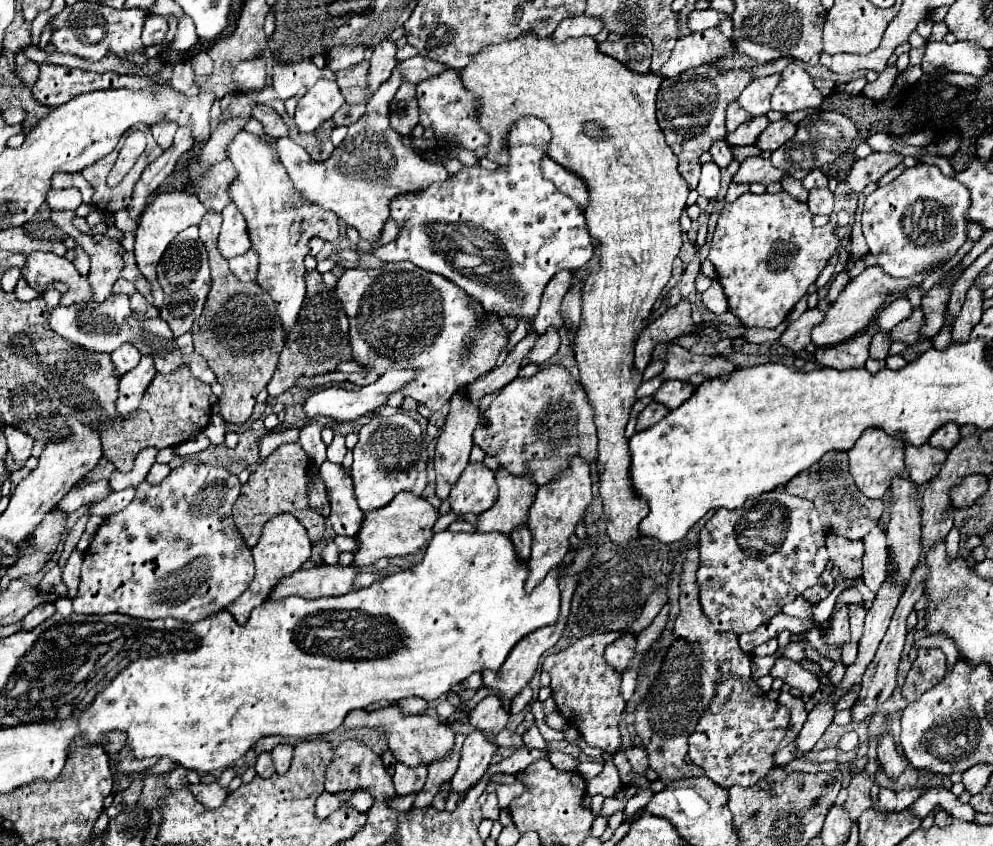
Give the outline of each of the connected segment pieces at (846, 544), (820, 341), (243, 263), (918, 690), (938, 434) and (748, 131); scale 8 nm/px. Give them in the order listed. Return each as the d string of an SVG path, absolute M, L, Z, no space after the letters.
M829 535L827 549L829 549L829 559L833 567L839 569L839 577L845 577L845 579L861 577L861 557L865 553L861 541L849 541L845 537Z
M877 265L867 267L859 277L855 277L855 279L849 281L849 285L841 291L839 299L827 309L825 321L813 329L813 343L817 347L837 345L837 343L847 341L853 335L865 331L875 321L875 317L885 307L885 303L889 301L891 295L905 293L911 287L919 287L927 277L929 275L915 275L913 279L893 279L893 277L885 275L885 271L881 271L881 267L877 267Z
M251 249L245 255L229 259L229 267L237 275L237 279L253 281L257 277L257 253Z
M919 649L917 659L905 679L903 697L915 703L929 687L935 687L945 677L945 653L941 649Z
M947 423L945 427L941 427L939 431L935 431L933 435L931 435L931 439L929 439L929 445L931 447L941 447L943 451L951 451L951 447L953 445L957 445L959 443L959 427L955 425L955 423Z
M763 115L763 117L753 117L753 121L741 125L735 133L729 133L729 135L727 135L727 143L729 143L731 147L755 145L755 141L757 141L759 135L767 129L769 123L771 123L771 121L769 121L767 115Z

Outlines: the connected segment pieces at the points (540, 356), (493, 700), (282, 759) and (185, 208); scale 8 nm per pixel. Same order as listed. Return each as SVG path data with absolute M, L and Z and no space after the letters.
M549 327L547 333L537 337L537 341L535 341L533 349L527 353L523 365L529 365L529 363L543 365L557 353L557 349L559 349L559 333L553 327Z
M489 695L483 701L479 701L469 715L469 725L487 735L497 735L507 725L507 721L509 721L509 711L495 695Z
M277 745L273 751L273 761L275 761L275 767L277 767L277 773L283 775L289 771L289 765L291 765L291 759L293 759L293 745Z
M185 191L159 193L155 197L155 201L151 205L147 205L147 209L143 211L143 215L139 219L139 227L135 231L135 259L137 259L137 267L139 267L141 275L147 281L155 281L155 267L157 267L161 255L165 253L167 245L171 243L171 239L175 239L175 235L181 233L183 229L187 229L191 225L199 225L205 211L207 209L203 207L203 203L195 195L187 195Z

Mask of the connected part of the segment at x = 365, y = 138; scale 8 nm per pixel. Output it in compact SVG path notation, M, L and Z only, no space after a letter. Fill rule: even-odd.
M395 69L391 77L375 91L361 119L349 127L347 139L323 163L313 161L309 153L289 137L279 139L277 143L281 163L295 183L295 189L311 203L333 211L349 227L355 227L369 243L381 237L383 225L389 219L389 203L397 195L425 191L425 187L449 177L449 171L441 163L425 161L419 153L415 153L415 149L407 147L403 137L389 125L389 103L401 83L403 75Z

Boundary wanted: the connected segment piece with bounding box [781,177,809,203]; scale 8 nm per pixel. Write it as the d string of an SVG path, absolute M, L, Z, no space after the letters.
M787 177L787 179L781 181L781 185L783 185L783 191L787 191L791 197L795 197L795 199L801 201L801 203L807 203L809 191L801 185L801 181L797 181L797 179L793 179L793 177Z

